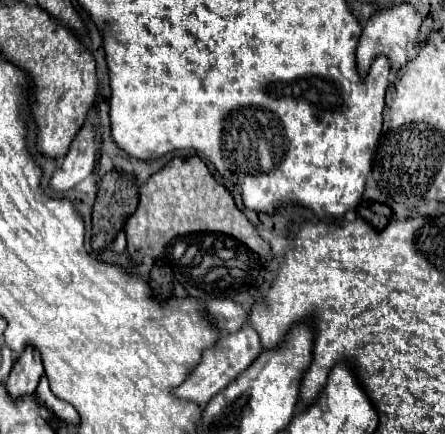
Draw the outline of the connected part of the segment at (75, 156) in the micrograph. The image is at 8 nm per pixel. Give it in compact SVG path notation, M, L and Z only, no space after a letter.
M85 122L85 126L75 136L67 156L59 162L57 170L53 172L49 180L49 188L53 192L67 192L73 186L77 186L83 178L93 174L97 148L95 148L95 126L91 122Z

